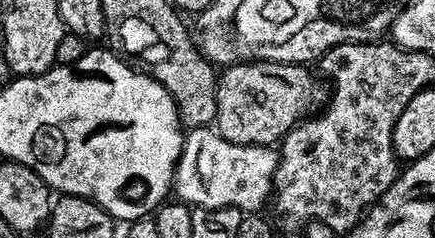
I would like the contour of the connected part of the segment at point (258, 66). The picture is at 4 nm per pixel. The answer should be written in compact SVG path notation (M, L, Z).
M248 59L230 64L217 78L217 119L215 122L217 132L231 143L276 146L281 138L286 137L296 125L300 125L310 115L316 114L326 104L326 82L316 72L313 74L309 69L312 68L301 63L288 65L278 61L250 61Z

